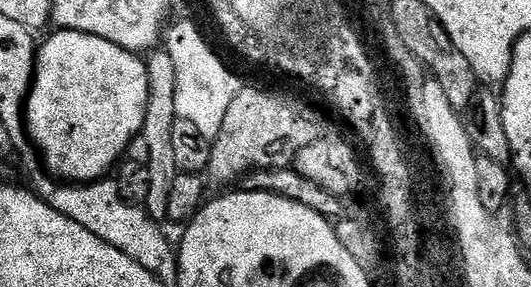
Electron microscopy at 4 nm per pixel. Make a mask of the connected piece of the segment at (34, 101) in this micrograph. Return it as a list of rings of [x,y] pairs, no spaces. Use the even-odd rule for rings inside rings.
[[[62,29],[54,33],[41,43],[35,56],[35,77],[27,97],[25,127],[50,174],[72,183],[94,183],[110,176],[111,166],[126,156],[128,145],[138,135],[144,134],[147,106],[153,98],[151,77],[146,62],[136,52],[123,51],[113,41],[105,41],[105,37]]]

